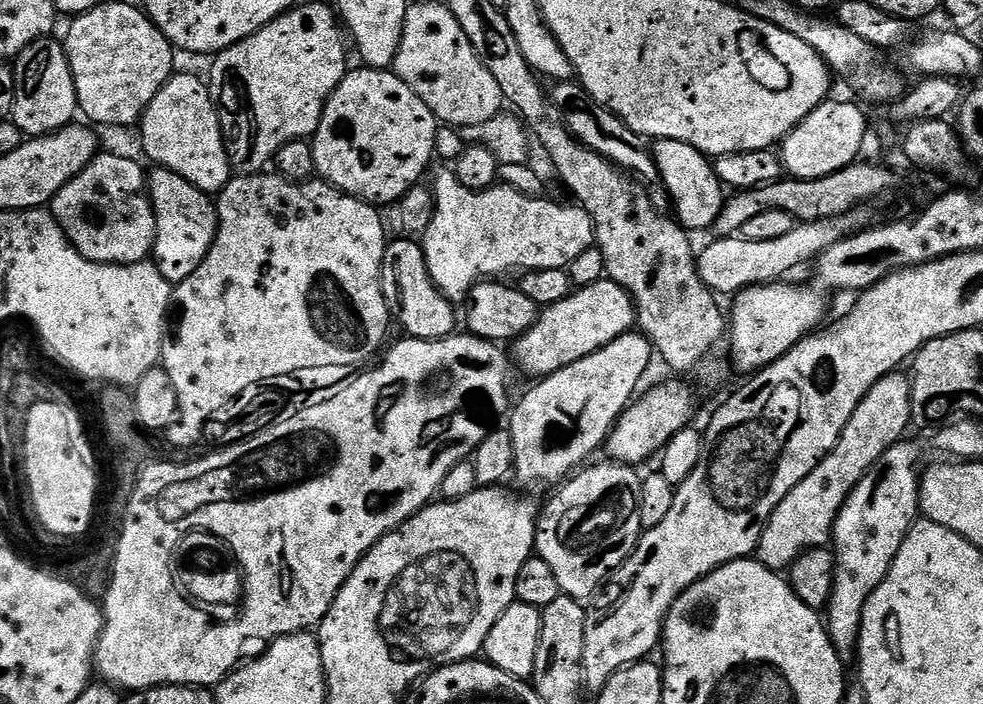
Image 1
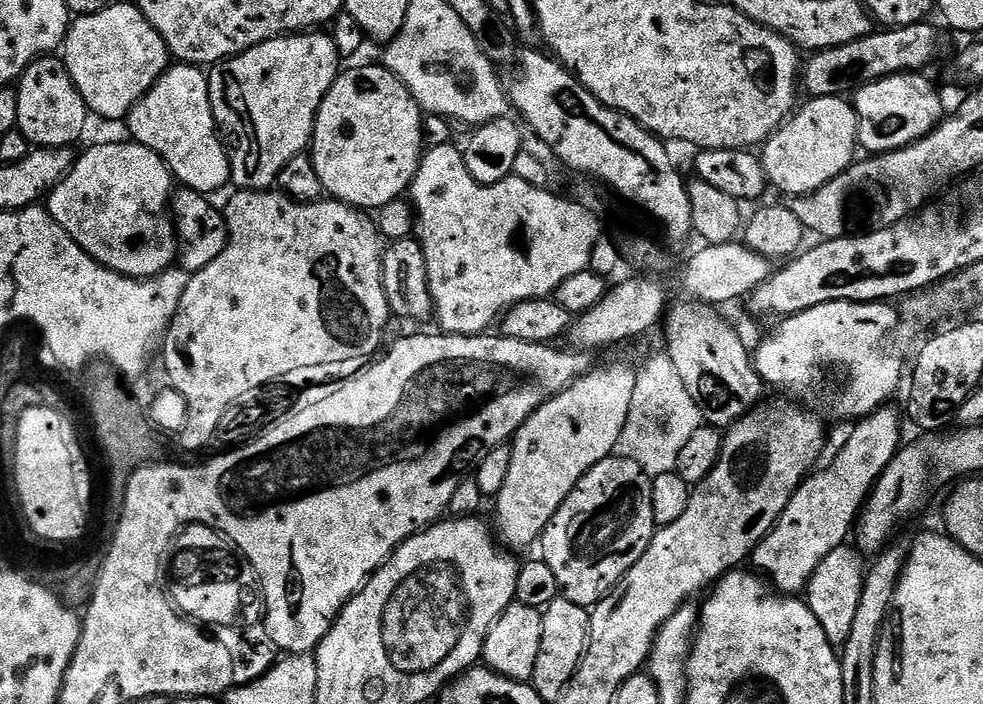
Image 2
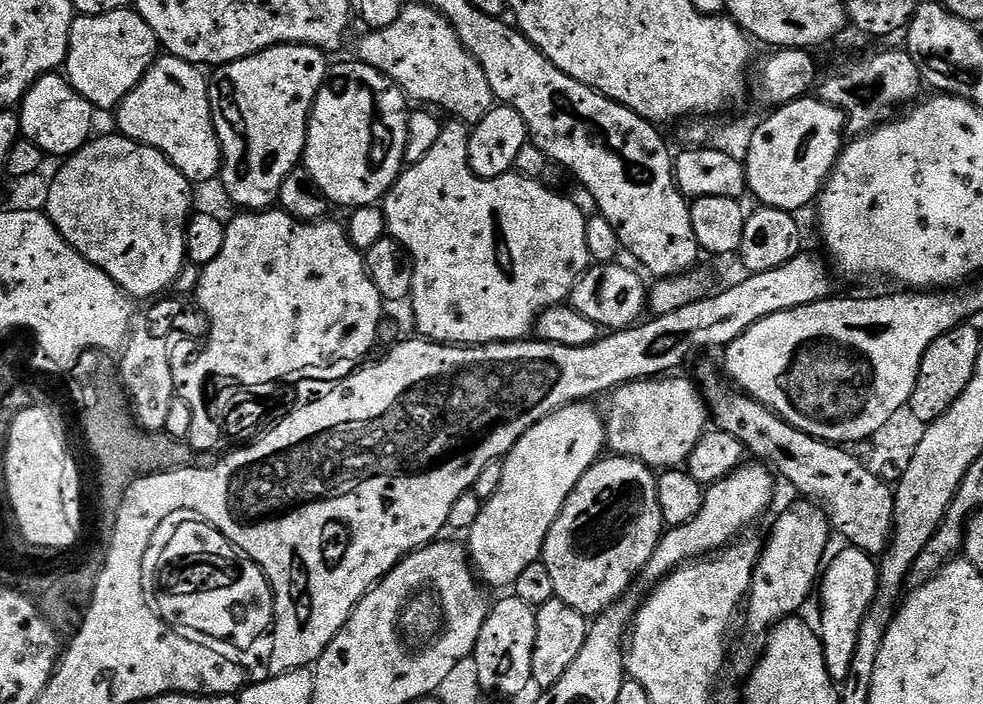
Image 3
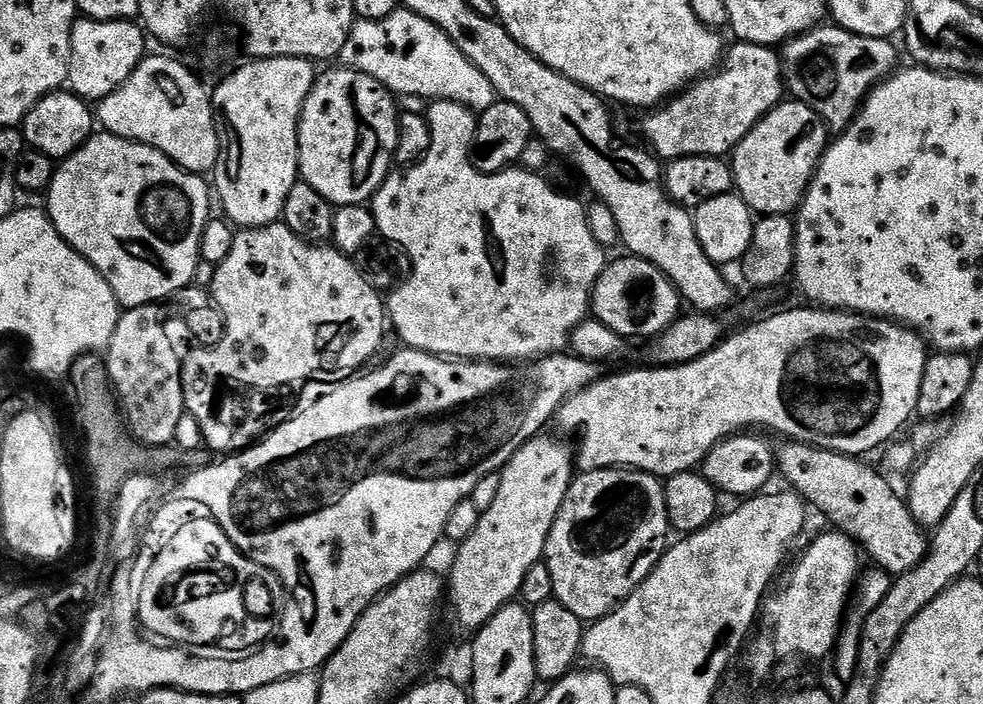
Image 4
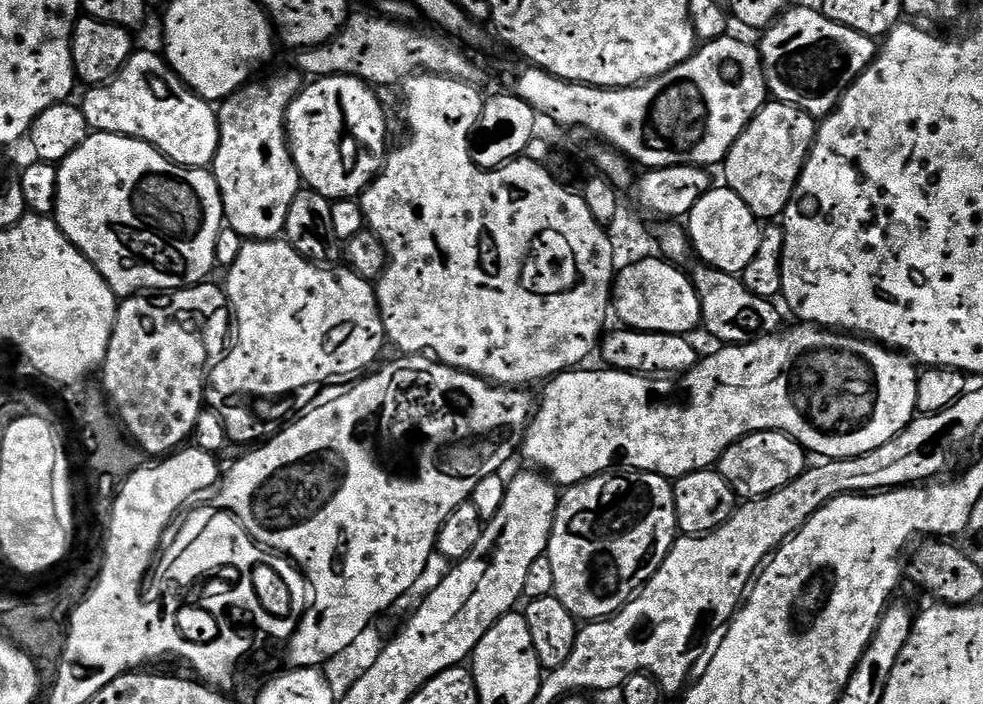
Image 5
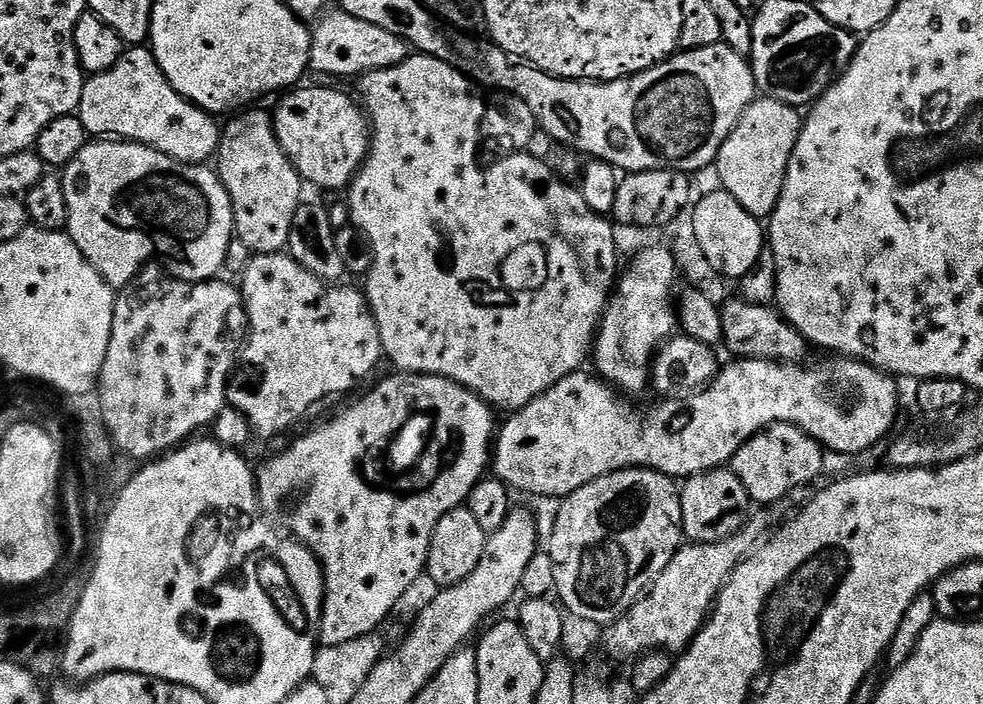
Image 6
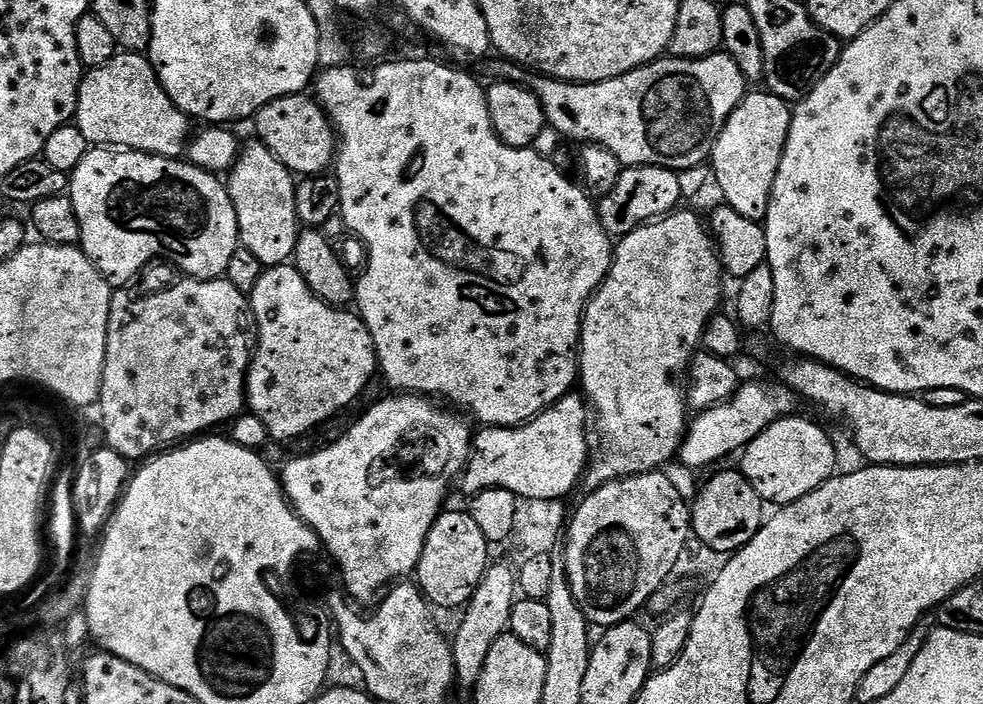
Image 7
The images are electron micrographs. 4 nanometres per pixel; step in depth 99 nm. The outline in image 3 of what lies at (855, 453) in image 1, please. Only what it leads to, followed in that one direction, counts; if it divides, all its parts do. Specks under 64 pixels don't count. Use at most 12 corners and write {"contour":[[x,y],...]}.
{"contour":[[815,502],[763,541],[726,676],[747,681],[782,620],[813,595],[830,525]]}

